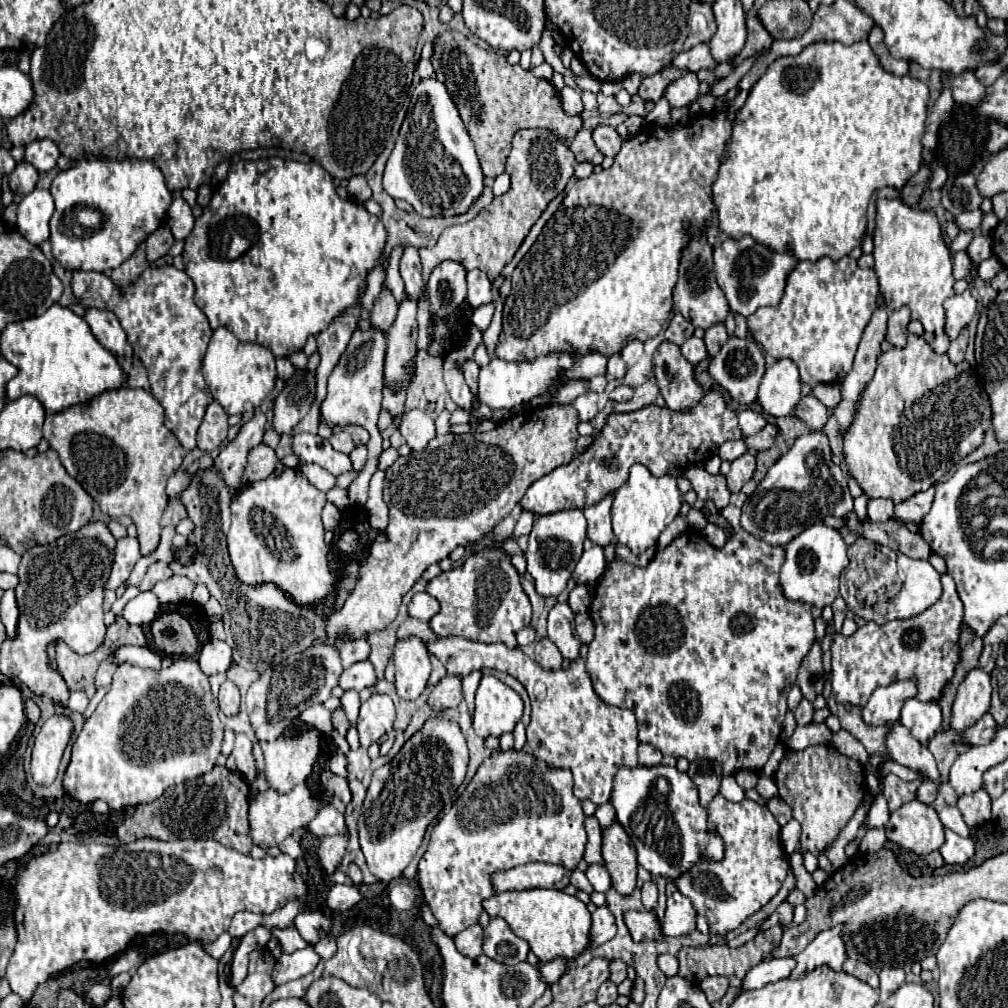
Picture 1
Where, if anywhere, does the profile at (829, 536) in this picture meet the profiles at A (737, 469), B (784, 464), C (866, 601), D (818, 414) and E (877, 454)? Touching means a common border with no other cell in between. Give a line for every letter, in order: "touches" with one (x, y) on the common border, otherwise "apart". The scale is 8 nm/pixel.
A: apart
B: touches (801, 532)
C: touches (843, 570)
D: apart
E: apart

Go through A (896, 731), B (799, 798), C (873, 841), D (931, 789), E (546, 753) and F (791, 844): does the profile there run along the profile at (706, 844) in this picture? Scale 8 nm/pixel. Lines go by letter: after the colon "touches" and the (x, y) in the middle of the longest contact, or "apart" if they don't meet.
A: apart
B: apart
C: apart
D: apart
E: touches (616, 773)
F: apart

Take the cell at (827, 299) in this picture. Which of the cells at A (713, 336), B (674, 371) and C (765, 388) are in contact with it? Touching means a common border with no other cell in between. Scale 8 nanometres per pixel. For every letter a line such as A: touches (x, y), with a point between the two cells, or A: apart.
A: apart
B: apart
C: touches (795, 367)

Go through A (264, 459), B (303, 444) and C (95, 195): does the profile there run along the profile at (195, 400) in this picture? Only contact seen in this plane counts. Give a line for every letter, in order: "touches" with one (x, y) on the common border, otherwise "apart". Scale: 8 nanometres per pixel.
A: apart
B: apart
C: touches (90, 270)

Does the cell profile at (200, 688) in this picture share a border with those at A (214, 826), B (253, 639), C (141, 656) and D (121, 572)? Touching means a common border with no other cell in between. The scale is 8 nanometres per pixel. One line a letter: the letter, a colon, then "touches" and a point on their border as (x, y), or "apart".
A: touches (172, 787)
B: apart
C: touches (140, 666)
D: apart

